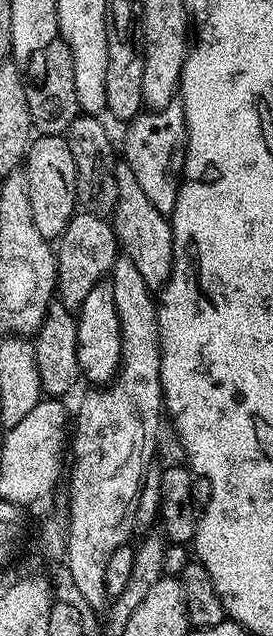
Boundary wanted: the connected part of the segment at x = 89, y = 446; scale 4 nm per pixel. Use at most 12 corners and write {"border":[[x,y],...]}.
{"border":[[117,256],[120,370],[70,437],[68,577],[109,600],[164,409],[157,298]]}

